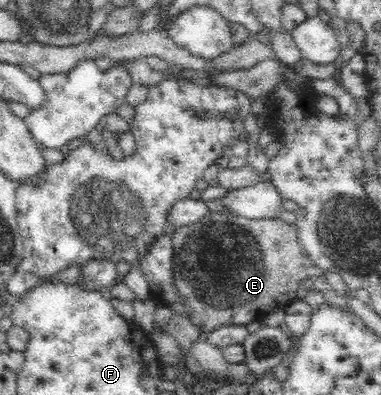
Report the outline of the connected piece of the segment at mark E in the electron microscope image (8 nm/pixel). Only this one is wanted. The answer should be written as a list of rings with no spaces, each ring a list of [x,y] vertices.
[[[206,213],[198,221],[190,223],[176,232],[170,234],[173,242],[173,254],[172,254],[172,270],[174,277],[172,277],[172,286],[176,290],[177,297],[181,299],[182,305],[186,307],[188,311],[187,318],[191,321],[200,332],[204,332],[207,335],[212,331],[219,329],[223,325],[246,325],[252,323],[252,321],[261,321],[269,313],[276,313],[276,311],[284,310],[296,297],[296,291],[300,289],[300,283],[302,280],[310,279],[316,280],[317,277],[326,277],[326,271],[320,269],[314,265],[314,263],[307,257],[299,243],[299,237],[297,236],[297,230],[292,223],[286,223],[281,218],[244,218],[238,215],[232,215],[230,213]]]

